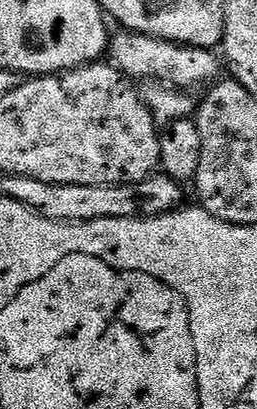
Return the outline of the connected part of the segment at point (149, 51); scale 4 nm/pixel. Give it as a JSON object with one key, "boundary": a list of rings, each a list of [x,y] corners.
{"boundary":[[[129,30],[119,34],[123,35],[116,39],[114,36],[110,40],[109,59],[132,80],[147,79],[143,81],[158,81],[180,89],[195,89],[191,87],[199,87],[202,83],[211,85],[220,78],[221,59],[214,50],[206,47],[184,47],[181,43],[170,43],[164,39],[155,39],[151,35],[137,35]]]}

